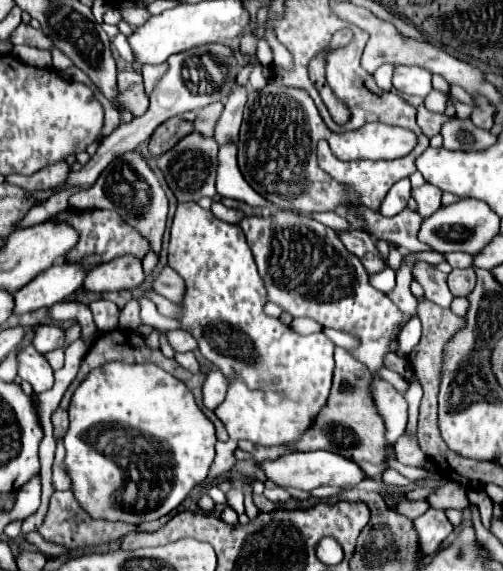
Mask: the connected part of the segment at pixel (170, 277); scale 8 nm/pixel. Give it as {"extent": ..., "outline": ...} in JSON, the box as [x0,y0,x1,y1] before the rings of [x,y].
{"extent":[153,267,185,303],"outline":[[[163,267],[161,273],[153,279],[153,291],[177,303],[183,299],[185,285],[183,285],[183,279],[171,267]]]}

